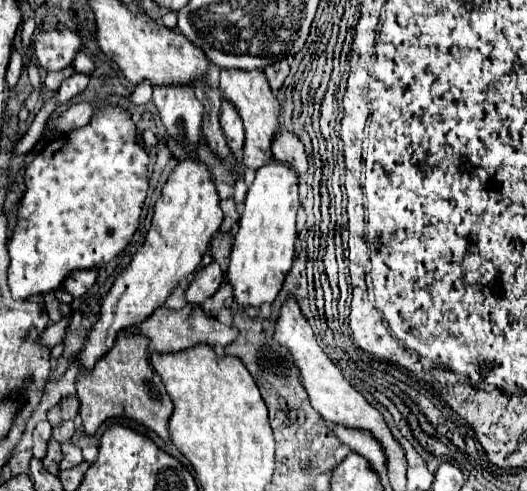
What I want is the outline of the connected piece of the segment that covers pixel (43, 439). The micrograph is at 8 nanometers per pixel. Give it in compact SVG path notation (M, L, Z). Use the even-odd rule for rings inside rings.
M48 420L38 422L38 426L34 428L34 434L32 434L32 440L34 440L34 456L40 458L40 460L46 454L46 446L48 446L48 440L50 440L50 432L52 432L52 426L50 426Z

